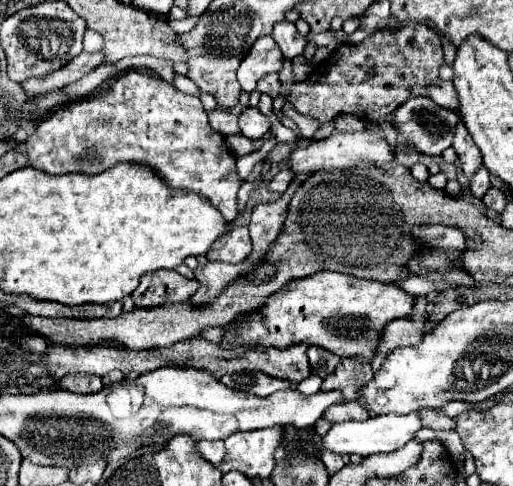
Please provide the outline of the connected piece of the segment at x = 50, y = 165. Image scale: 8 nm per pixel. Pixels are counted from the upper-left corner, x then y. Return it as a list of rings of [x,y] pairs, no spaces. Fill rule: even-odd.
[[[128,71],[120,79],[114,81],[114,85],[106,91],[98,91],[90,95],[84,101],[70,103],[70,107],[56,109],[50,117],[42,119],[36,127],[36,131],[26,141],[26,155],[30,159],[30,165],[36,169],[42,169],[46,173],[88,173],[96,175],[118,161],[138,161],[154,167],[160,177],[174,189],[188,189],[194,193],[200,193],[226,219],[236,219],[238,215],[238,191],[242,187],[242,179],[236,171],[236,157],[228,149],[226,137],[218,131],[214,131],[208,123],[206,111],[198,97],[186,95],[182,91],[176,91],[170,83],[166,83],[160,77],[144,75],[138,71]]]

